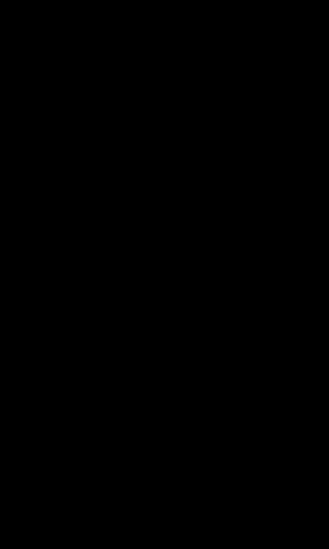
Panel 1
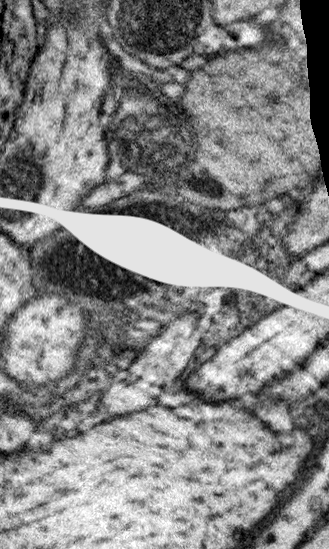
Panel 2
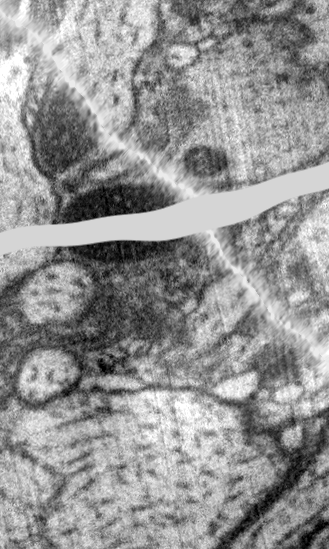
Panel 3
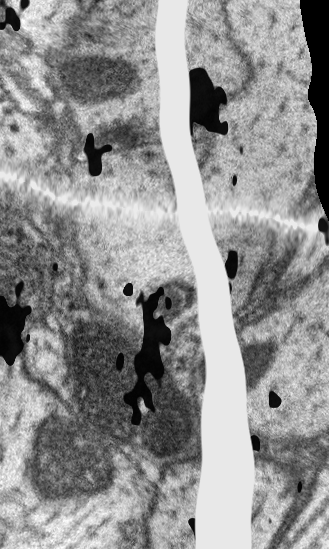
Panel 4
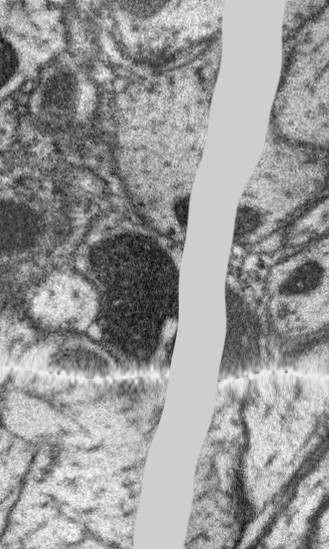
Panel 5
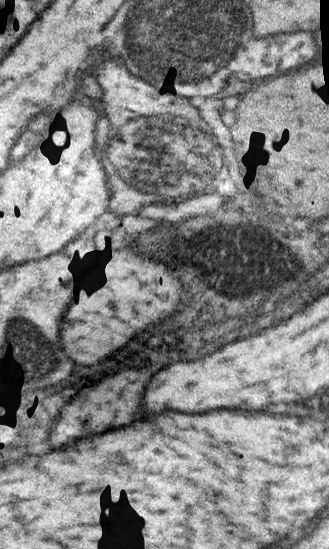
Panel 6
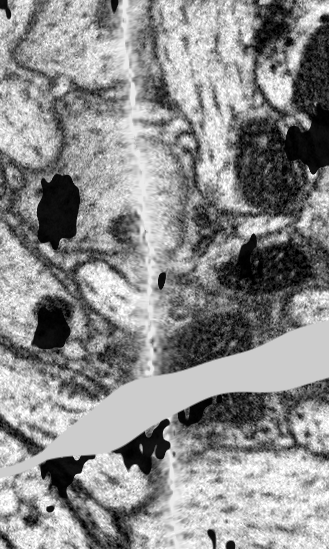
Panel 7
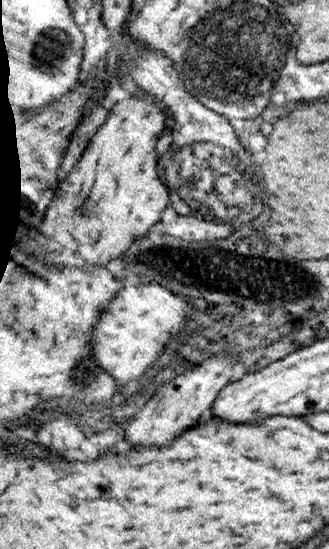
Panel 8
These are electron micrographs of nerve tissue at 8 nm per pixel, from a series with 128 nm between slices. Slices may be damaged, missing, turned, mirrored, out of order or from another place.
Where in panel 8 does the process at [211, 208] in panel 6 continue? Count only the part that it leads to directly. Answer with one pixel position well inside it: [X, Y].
[193, 230]

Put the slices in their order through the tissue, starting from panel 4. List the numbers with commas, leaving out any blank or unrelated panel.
4, 5, 7, 3, 2, 8, 6

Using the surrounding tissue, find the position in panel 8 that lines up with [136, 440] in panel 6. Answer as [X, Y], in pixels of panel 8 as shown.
[181, 471]

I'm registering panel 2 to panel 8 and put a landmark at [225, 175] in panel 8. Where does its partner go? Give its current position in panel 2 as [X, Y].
[161, 132]

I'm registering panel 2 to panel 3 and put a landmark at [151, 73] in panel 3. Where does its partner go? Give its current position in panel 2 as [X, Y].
[124, 102]

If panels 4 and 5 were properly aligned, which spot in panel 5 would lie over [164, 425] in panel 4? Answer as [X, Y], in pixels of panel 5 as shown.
[232, 356]

